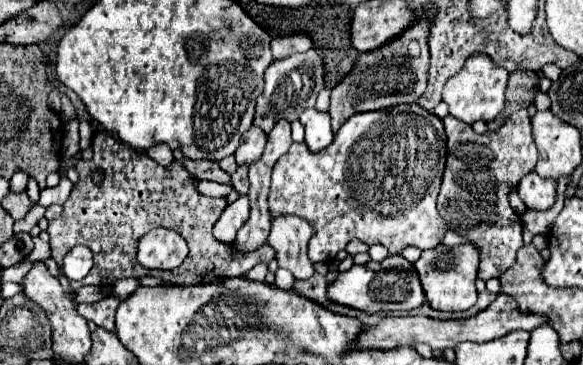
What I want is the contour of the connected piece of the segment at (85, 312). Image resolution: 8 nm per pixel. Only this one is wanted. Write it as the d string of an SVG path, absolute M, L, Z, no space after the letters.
M103 297L97 303L91 305L77 305L77 311L87 319L93 321L97 327L103 327L107 331L115 331L115 309L119 305L119 297Z

